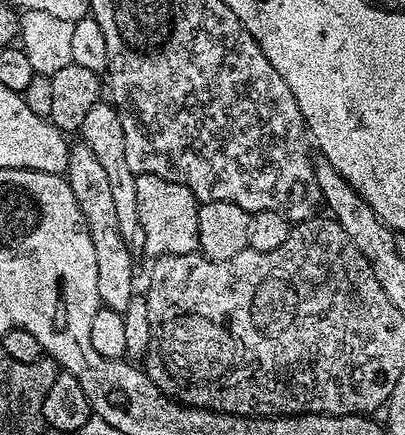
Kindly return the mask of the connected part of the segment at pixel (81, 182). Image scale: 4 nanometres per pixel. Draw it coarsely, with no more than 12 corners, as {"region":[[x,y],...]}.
{"region":[[82,142],[65,173],[97,258],[100,305],[136,295],[109,178]]}

